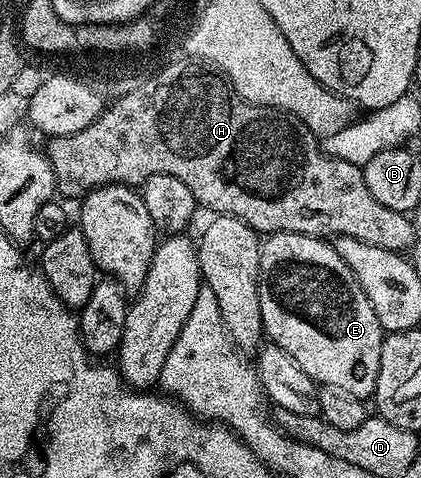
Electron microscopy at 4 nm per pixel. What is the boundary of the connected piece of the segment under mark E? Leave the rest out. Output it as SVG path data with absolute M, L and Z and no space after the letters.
M283 231L270 234L261 243L261 275L259 276L259 308L263 316L264 337L283 352L287 352L311 376L325 386L334 385L351 392L357 398L368 399L377 386L379 352L383 331L367 292L347 268L332 241L312 234Z

